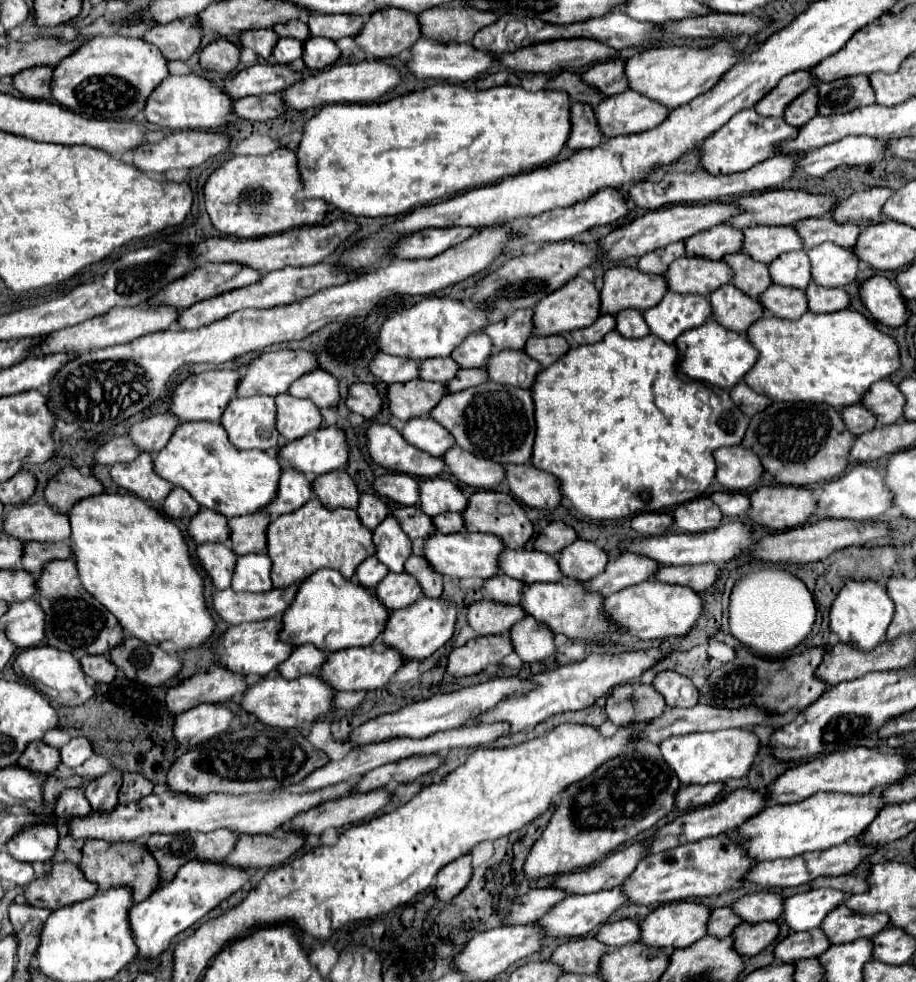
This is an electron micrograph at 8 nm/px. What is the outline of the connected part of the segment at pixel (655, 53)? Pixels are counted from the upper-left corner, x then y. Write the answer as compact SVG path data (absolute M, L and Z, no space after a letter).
M719 42L711 50L691 50L685 46L649 48L625 62L625 76L631 90L673 110L685 102L691 102L695 96L711 90L735 62L737 52L727 42Z

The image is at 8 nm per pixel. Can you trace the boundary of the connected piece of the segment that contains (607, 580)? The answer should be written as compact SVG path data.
M623 552L607 564L605 572L585 582L585 586L603 596L609 596L627 586L635 586L639 582L653 578L657 574L657 568L661 568L661 564L657 564L655 560L649 560L649 556L637 556L631 552Z

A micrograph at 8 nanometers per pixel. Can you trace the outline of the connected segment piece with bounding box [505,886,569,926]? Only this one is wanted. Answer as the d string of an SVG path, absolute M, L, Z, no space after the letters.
M535 888L525 896L517 896L509 914L505 916L505 924L531 924L535 920L539 920L545 912L549 912L549 908L553 908L553 904L559 904L561 900L565 900L569 894L561 888Z

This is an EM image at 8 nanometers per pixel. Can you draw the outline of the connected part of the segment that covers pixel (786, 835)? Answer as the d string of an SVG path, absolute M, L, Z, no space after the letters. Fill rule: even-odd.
M879 790L861 796L819 792L803 802L767 806L757 816L749 818L737 828L735 840L741 840L741 846L747 848L749 856L757 858L759 862L775 860L775 858L791 858L815 850L827 850L831 846L861 836L863 830L877 818L883 806L885 800L883 800L883 792Z

